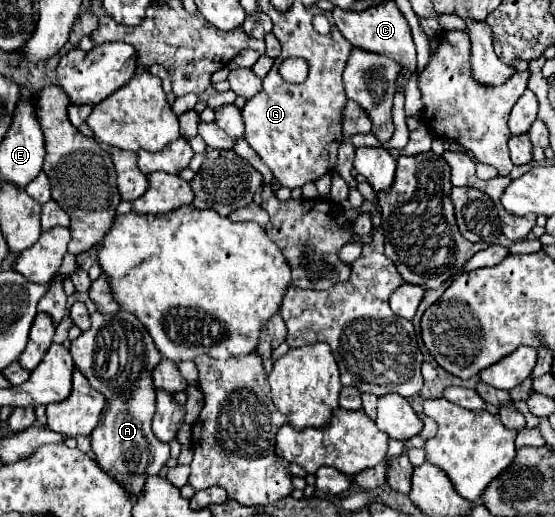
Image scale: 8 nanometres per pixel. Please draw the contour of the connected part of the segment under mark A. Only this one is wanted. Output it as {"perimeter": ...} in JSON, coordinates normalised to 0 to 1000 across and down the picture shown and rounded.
{"perimeter":[[[213,600],[202,607],[169,603],[166,631],[148,642],[126,669],[137,712],[159,739],[191,766],[187,801],[162,839],[173,894],[191,917],[223,940],[234,963],[249,959],[267,921],[288,913],[306,886],[306,863],[281,851],[270,828],[277,805],[277,743],[274,712],[292,696],[274,650],[259,627],[234,603]]]}

